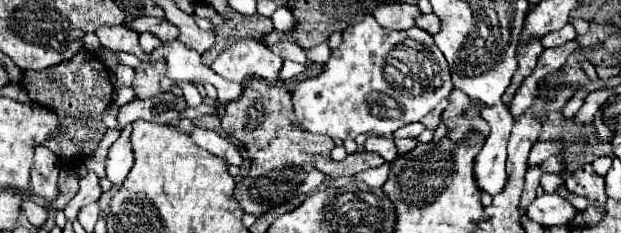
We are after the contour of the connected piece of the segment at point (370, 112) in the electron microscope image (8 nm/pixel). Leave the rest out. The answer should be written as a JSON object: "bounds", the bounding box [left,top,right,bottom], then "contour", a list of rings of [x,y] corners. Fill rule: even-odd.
{"bounds":[293,16,453,138],"contour":[[[365,16],[361,22],[351,24],[343,32],[343,44],[331,52],[323,72],[319,76],[297,82],[293,88],[293,116],[295,124],[303,132],[311,132],[317,136],[329,138],[357,138],[363,132],[373,134],[393,134],[397,128],[421,120],[427,112],[431,112],[443,98],[453,90],[451,74],[443,52],[433,44],[433,36],[417,26],[409,30],[389,30],[381,28],[375,16]]]}

